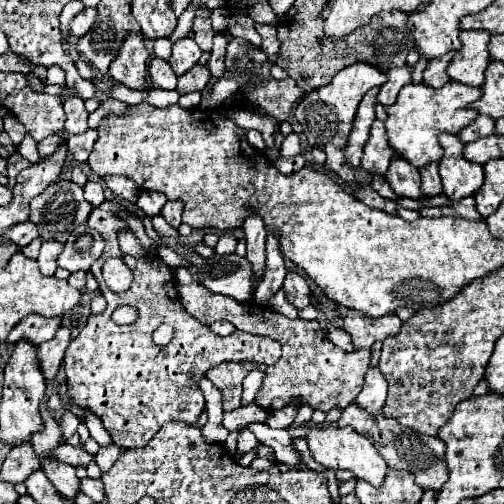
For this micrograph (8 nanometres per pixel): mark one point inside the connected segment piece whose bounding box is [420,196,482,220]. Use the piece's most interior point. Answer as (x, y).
(466, 208)

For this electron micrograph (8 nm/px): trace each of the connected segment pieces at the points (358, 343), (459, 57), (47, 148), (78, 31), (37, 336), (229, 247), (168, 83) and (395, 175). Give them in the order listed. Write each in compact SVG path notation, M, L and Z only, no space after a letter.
M348 310L344 318L344 330L350 334L354 348L370 348L378 340L398 334L402 320L396 314L386 314L382 318L370 318L358 310Z
M464 30L460 32L462 50L452 58L448 74L452 80L458 80L468 86L482 86L484 70L490 64L488 42L492 34L486 30Z
M54 134L54 136L44 138L42 142L38 142L38 152L40 152L40 156L50 156L50 154L54 154L54 150L58 150L58 146L62 146L62 144L64 144L64 138L58 136L58 134Z
M84 8L72 22L70 22L70 30L72 34L76 36L82 36L82 34L88 34L88 30L92 28L92 24L96 22L96 8Z
M30 314L30 316L22 318L22 322L18 322L18 326L14 326L14 330L10 332L10 336L6 340L18 342L18 340L26 338L28 342L38 346L56 334L56 330L60 328L60 322L62 322L62 318L42 318L38 314Z
M224 234L224 236L220 236L214 250L216 250L216 254L228 254L228 252L234 252L234 248L236 248L236 238Z
M154 58L148 66L148 74L152 78L152 84L156 88L162 88L162 90L176 90L176 80L178 76L174 74L174 70L170 68L170 64L166 60L160 60L160 58Z
M396 152L392 154L392 162L390 162L388 172L384 174L384 180L390 184L390 188L398 196L424 200L424 196L420 192L420 174L418 174L418 170L412 164L408 164L406 158L402 158Z

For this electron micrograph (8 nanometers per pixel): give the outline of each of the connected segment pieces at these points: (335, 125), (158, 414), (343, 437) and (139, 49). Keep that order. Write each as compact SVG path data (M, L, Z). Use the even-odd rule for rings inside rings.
M356 62L350 64L348 68L344 68L328 86L318 88L314 92L308 92L302 102L296 108L296 118L302 124L302 130L308 138L308 144L314 148L320 148L326 152L326 162L324 168L334 172L334 174L344 174L344 178L352 172L350 166L346 164L344 156L342 156L342 146L348 140L348 134L352 130L352 120L356 114L356 108L362 100L362 96L374 88L374 86L382 86L386 82L386 74L382 70L378 70L376 66L370 66L366 62Z
M106 200L102 206L96 206L90 212L88 224L106 240L104 252L92 264L90 272L98 280L100 292L108 306L102 314L90 314L80 334L70 342L64 356L64 370L70 396L76 404L88 408L102 420L104 428L112 436L112 442L122 448L140 448L146 446L166 422L194 424L198 420L206 406L200 390L200 380L204 378L206 370L224 360L250 360L268 366L278 362L282 348L272 338L238 330L230 336L218 336L190 316L180 304L174 272L162 258L126 258L126 254L122 254L118 246L118 230L128 230L128 222L120 218L122 210L124 208L118 202ZM110 256L124 258L134 274L132 288L126 294L118 296L104 284L102 264ZM120 304L138 308L138 320L134 324L118 326L112 322L110 316ZM160 324L170 324L174 328L174 338L164 348L158 348L152 342L152 334Z
M328 426L328 428L306 428L306 442L312 452L312 458L322 464L328 470L352 470L356 478L368 480L372 486L382 486L382 480L386 476L386 462L376 452L374 444L368 438L362 438L360 434L354 434L350 426Z
M126 34L114 62L110 62L110 76L132 90L144 90L148 50L142 34Z

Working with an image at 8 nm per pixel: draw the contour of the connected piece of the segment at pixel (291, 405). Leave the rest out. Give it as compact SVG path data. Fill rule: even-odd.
M294 398L294 402L288 402L282 410L272 410L266 424L272 428L288 428L294 422L300 404L302 402L298 402L298 398Z

